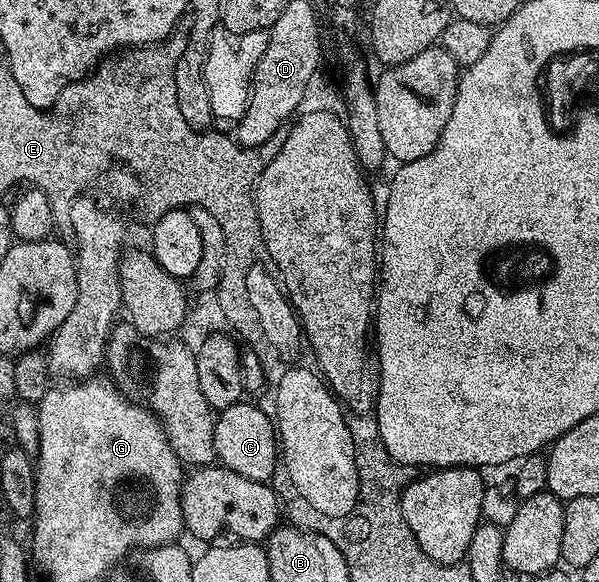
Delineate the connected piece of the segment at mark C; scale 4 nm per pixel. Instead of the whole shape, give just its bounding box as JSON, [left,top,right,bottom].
[214,400,277,484]

